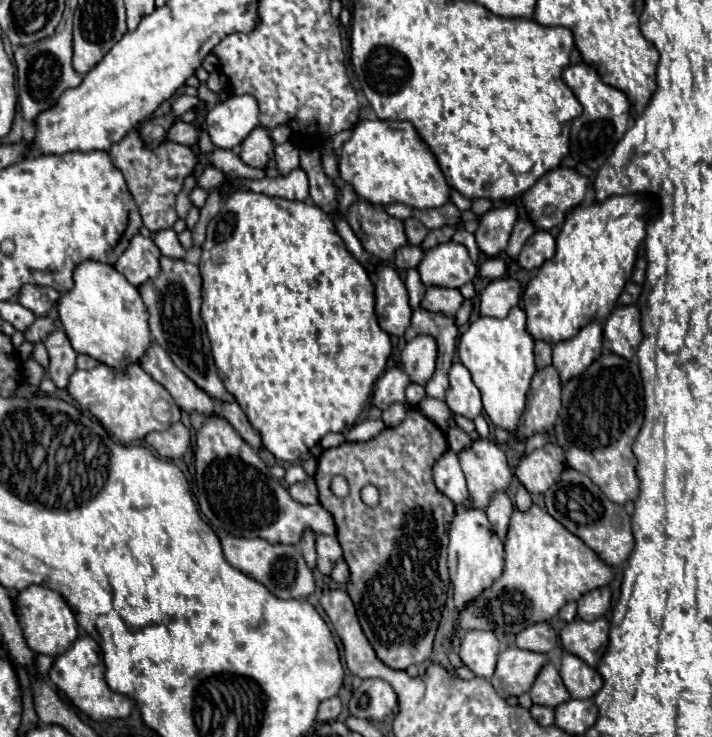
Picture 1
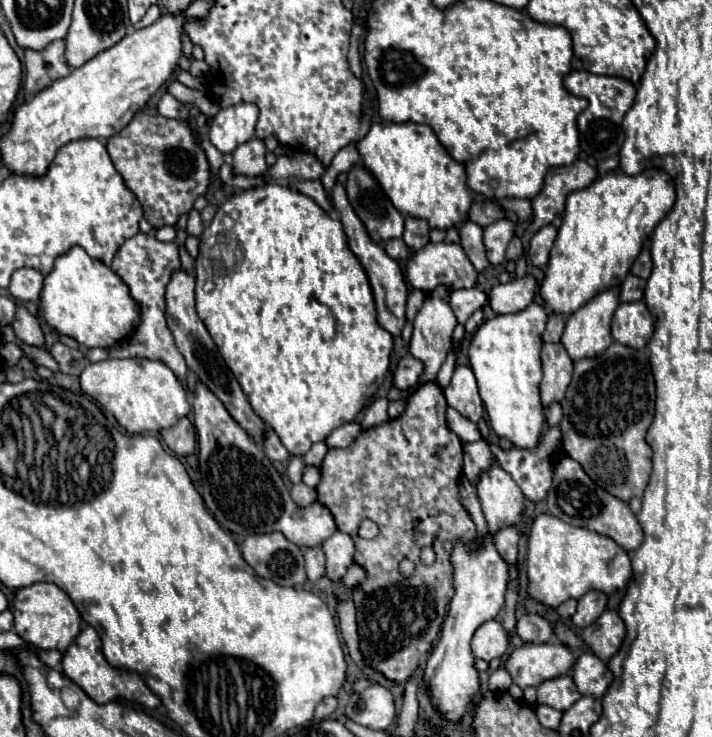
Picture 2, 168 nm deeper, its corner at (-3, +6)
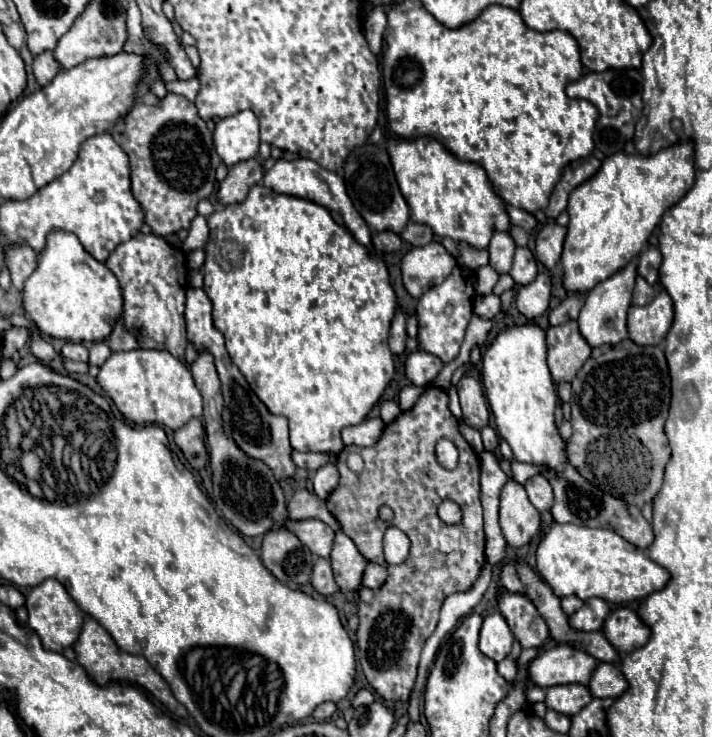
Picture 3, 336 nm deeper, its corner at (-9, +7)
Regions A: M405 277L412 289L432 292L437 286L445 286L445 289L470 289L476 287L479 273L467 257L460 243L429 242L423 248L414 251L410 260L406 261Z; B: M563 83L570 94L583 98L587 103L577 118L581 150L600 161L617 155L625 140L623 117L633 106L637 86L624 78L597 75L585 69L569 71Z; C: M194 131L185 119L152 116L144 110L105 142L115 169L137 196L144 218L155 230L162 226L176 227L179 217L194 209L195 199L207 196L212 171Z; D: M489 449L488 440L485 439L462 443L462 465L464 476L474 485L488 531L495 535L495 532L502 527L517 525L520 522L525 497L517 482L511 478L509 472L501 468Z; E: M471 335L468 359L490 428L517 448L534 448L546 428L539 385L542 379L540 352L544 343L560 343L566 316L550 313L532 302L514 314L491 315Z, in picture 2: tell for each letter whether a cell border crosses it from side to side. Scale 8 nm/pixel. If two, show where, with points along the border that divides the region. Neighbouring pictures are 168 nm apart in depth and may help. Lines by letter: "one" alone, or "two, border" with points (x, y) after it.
A: one
B: one
C: one
D: two, border (494, 459), (477, 476), (474, 484)
E: two, border (549, 312), (541, 335), (543, 343)

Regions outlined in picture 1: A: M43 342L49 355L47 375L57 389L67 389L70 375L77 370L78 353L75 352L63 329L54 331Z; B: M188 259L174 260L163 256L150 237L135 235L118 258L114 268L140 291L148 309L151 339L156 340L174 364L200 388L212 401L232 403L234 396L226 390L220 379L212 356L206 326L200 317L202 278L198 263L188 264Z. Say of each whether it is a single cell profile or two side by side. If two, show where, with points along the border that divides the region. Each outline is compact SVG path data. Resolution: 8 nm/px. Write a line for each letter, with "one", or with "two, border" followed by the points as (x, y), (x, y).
A: one
B: two, border (162, 255), (158, 260), (160, 267), (158, 275), (148, 279), (138, 288)

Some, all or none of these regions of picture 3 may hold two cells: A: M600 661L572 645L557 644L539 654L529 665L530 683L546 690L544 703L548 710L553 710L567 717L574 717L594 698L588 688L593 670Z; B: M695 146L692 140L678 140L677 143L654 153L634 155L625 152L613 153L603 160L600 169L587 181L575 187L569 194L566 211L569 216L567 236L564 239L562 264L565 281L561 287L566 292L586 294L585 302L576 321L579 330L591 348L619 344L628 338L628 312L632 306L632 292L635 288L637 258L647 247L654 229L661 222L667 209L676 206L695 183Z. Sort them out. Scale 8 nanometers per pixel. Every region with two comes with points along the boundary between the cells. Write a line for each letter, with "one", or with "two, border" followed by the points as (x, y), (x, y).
A: two, border (587, 686), (573, 682), (569, 684), (554, 684), (546, 690)
B: two, border (636, 260), (630, 260), (607, 278), (597, 282), (585, 293)

